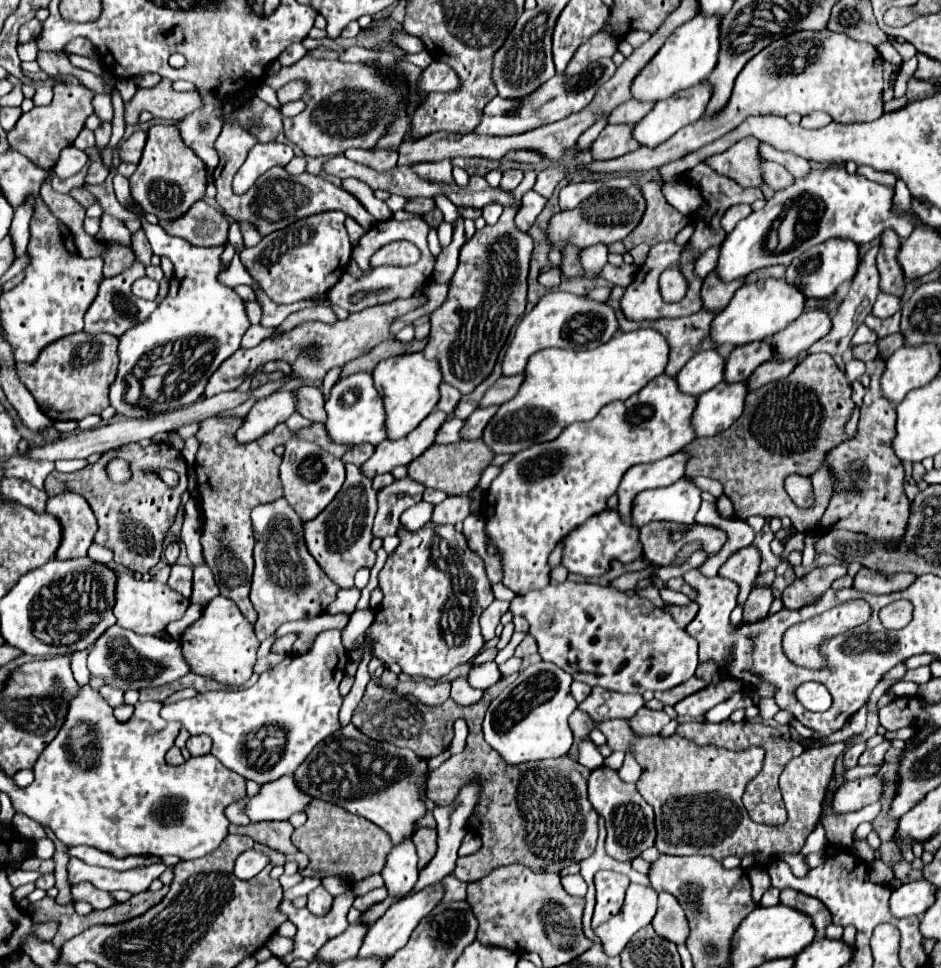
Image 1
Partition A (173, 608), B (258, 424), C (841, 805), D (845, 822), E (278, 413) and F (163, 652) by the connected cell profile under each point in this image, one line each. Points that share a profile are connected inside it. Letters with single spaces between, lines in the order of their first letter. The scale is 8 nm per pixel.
A
B E
C
D
F

